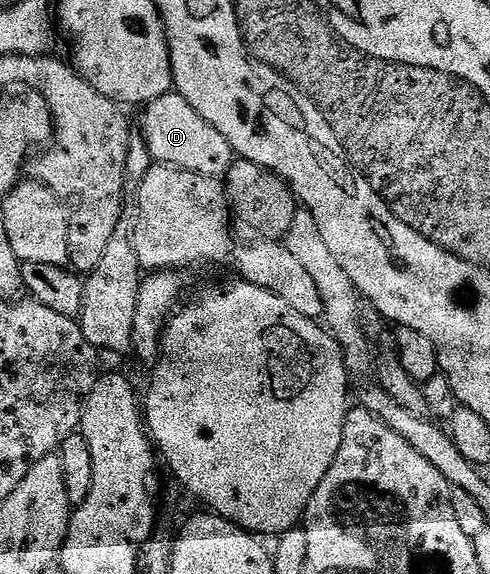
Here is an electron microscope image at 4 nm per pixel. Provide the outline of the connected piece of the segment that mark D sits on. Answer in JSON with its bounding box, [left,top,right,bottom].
[140,91,236,178]

